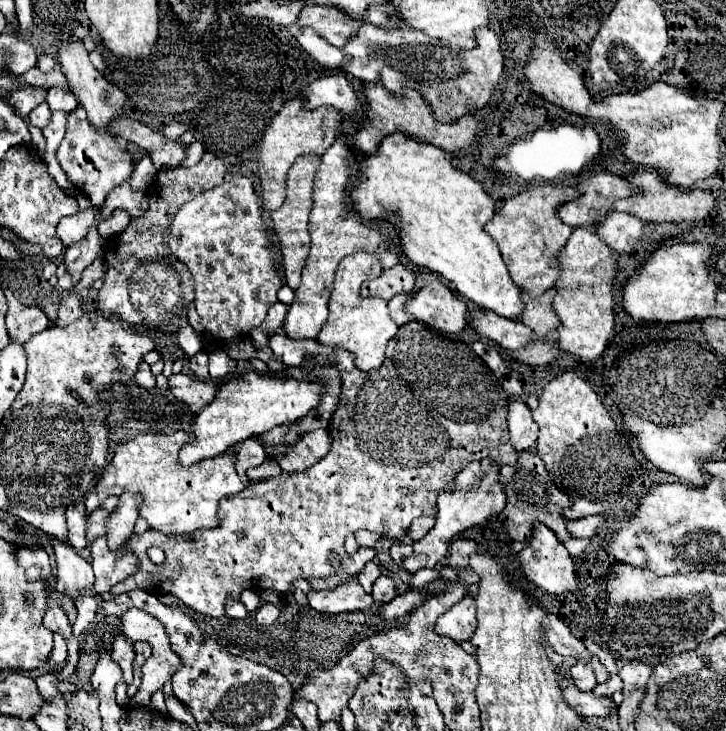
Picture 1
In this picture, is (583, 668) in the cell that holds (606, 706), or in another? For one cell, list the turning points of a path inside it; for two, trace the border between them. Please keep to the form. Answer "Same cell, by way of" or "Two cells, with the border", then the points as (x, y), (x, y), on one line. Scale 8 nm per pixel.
Two cells, with the border (567, 676), (571, 678), (571, 680), (574, 682), (574, 685), (576, 685), (576, 687), (580, 689), (580, 691), (592, 691)

